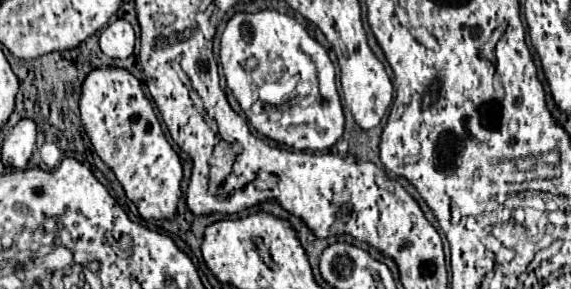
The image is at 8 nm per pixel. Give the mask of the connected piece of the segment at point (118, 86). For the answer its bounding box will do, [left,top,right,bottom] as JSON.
[80,69,182,219]

